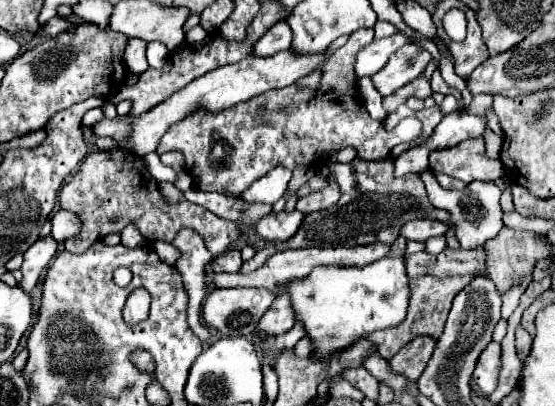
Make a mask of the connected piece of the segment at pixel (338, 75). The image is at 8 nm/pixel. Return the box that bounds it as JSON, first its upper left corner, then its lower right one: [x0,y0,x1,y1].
[157,29,422,195]

